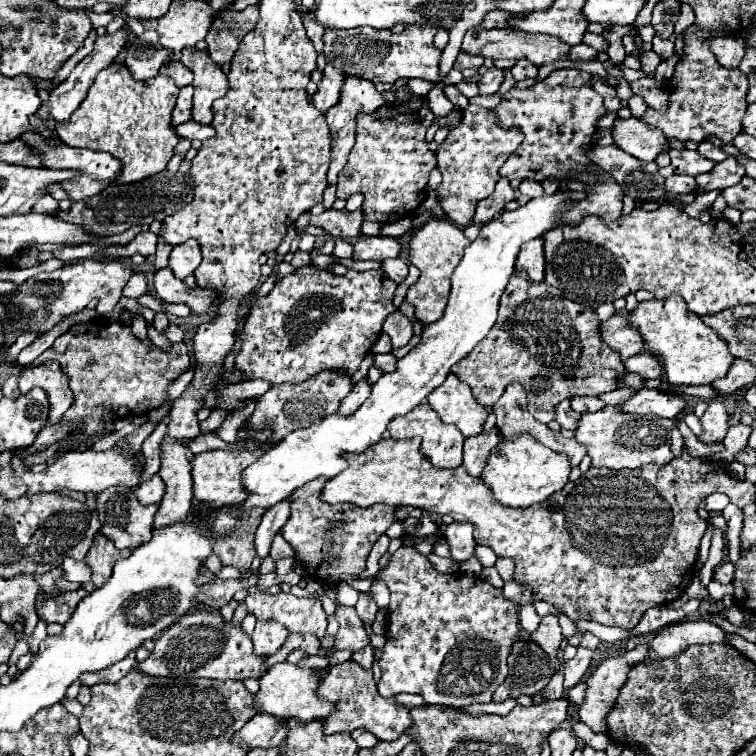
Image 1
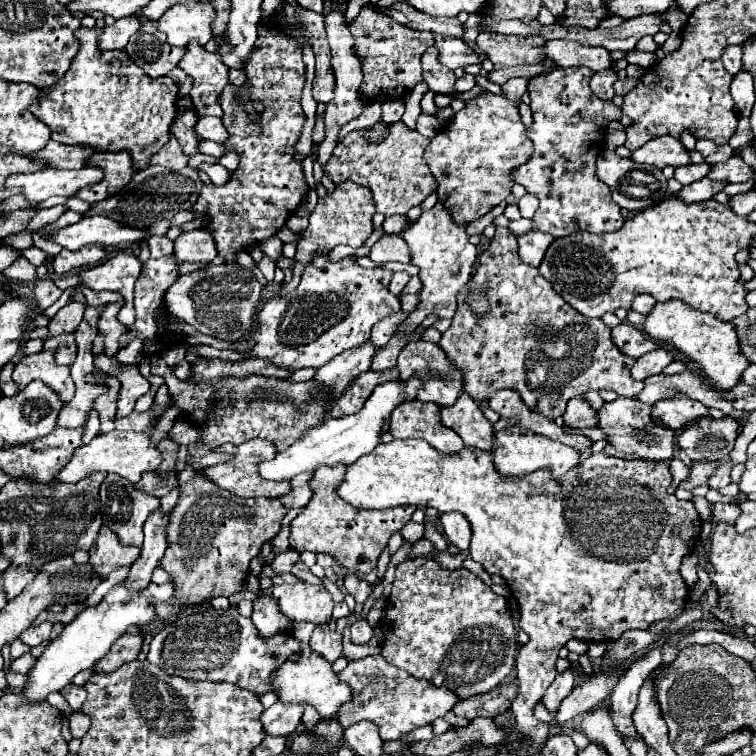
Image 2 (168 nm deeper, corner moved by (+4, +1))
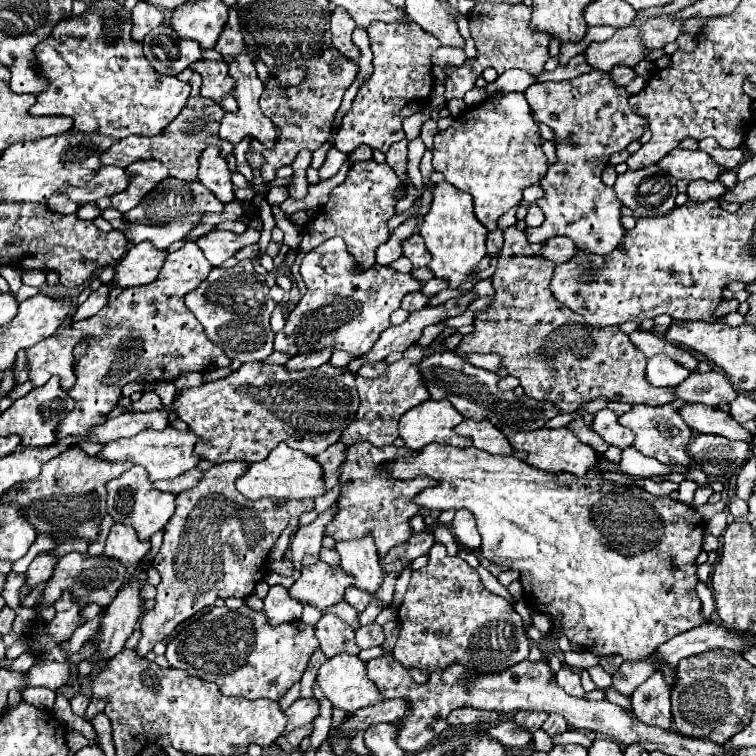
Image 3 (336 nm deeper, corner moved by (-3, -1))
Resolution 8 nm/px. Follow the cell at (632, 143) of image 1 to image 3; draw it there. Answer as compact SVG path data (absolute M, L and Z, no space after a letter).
M674 148L668 156L664 156L664 160L660 160L658 166L674 178L686 180L716 180L718 174L724 170L706 152L684 148Z

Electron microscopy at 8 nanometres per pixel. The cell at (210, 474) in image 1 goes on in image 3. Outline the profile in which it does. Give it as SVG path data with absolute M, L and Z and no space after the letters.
M278 444L268 454L266 460L250 464L248 472L244 472L244 476L240 476L240 480L236 480L236 488L250 500L260 500L260 498L278 498L278 500L296 498L296 500L300 500L300 498L316 498L326 492L324 482L322 482L320 464L312 456L308 456L300 450L294 450L286 444Z

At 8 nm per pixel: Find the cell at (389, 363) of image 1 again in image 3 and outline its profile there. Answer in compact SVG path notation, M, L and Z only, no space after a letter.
M450 350L434 352L426 358L422 358L418 364L418 372L420 372L422 382L428 388L432 400L448 398L464 418L474 418L474 420L490 418L492 424L496 424L496 428L500 428L506 436L516 434L516 432L538 430L544 426L546 420L550 420L558 414L556 406L548 404L546 400L540 402L530 396L518 398L518 396L514 396L514 392L502 392L496 386L498 376L494 372L484 370L484 368L476 368L474 364L456 356Z

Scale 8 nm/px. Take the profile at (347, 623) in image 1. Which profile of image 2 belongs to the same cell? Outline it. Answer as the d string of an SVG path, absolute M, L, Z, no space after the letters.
M357 620L351 626L351 642L353 644L367 644L373 636L373 628L367 624L367 620Z

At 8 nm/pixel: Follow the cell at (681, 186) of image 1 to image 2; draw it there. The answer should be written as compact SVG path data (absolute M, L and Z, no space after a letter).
M703 178L701 182L693 182L693 186L683 186L683 190L677 194L683 202L705 202L711 200L715 194L719 194L725 188L727 182L717 182L711 178Z

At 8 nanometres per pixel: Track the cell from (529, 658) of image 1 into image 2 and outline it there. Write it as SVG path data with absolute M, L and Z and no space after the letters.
M505 678L503 684L491 692L457 702L457 706L453 706L453 712L469 720L479 718L479 716L495 718L511 706L511 700L515 696L517 696L517 678Z

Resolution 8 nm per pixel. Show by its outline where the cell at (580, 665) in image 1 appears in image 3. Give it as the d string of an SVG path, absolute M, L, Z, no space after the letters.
M548 714L546 722L542 724L542 730L546 730L548 736L554 736L554 734L566 732L568 730L568 722L560 714Z

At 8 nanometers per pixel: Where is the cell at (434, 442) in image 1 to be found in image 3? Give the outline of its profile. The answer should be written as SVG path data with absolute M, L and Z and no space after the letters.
M426 400L400 418L398 432L410 450L420 450L430 442L468 448L472 442L452 430L460 420L462 416L448 400Z

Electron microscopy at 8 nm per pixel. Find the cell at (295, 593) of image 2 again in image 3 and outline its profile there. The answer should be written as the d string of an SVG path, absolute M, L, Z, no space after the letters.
M316 562L302 568L302 576L288 588L288 594L302 606L310 604L318 610L326 610L344 598L344 590L348 586L352 586L352 578L346 572L324 562Z

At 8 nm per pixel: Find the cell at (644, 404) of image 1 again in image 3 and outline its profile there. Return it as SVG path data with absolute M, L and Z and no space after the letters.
M684 404L678 410L678 414L696 432L718 434L730 440L746 440L746 442L752 440L752 434L744 430L736 420L732 420L732 416L726 414L724 410L704 406L704 404Z

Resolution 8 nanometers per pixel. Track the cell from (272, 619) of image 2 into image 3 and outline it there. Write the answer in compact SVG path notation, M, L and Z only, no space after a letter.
M272 586L268 596L264 598L264 614L268 618L268 624L278 626L284 622L300 620L302 606L298 600L288 596L288 590L284 586Z

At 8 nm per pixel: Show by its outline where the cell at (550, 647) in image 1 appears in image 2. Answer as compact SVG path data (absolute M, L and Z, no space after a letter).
M393 440L389 444L379 444L373 452L365 454L361 460L353 462L347 468L347 480L339 486L337 492L341 492L341 498L357 508L393 508L393 506L401 506L401 504L413 504L417 508L435 508L439 512L461 512L469 524L471 524L472 538L469 546L469 554L475 562L483 564L483 568L489 574L499 574L505 578L507 586L511 588L517 604L519 604L519 612L521 612L521 620L519 620L519 628L523 632L529 634L529 642L519 648L517 654L517 680L519 680L519 694L511 704L513 716L515 716L515 724L517 730L521 732L523 738L529 740L529 750L539 752L549 726L539 722L537 718L533 718L533 710L535 704L543 698L545 690L551 686L553 678L555 678L555 662L557 662L557 652L565 646L565 642L569 642L571 638L577 640L585 640L585 642L605 642L605 640L619 640L621 634L629 628L641 628L641 630L649 630L653 622L657 620L665 620L665 618L675 618L679 616L679 612L683 610L689 590L679 574L679 566L683 556L693 552L693 546L697 542L699 530L702 527L702 521L697 513L692 501L677 500L674 494L667 494L667 488L671 484L671 474L669 474L669 466L667 462L643 462L643 460L619 460L619 458L611 458L605 456L603 452L599 454L591 454L589 458L585 458L583 462L579 462L579 466L571 468L565 476L561 476L559 480L553 480L553 474L549 470L537 470L525 476L501 476L497 474L497 468L493 464L493 454L491 452L483 452L483 450L475 450L473 446L465 446L461 452L457 454L441 454L439 450L435 450L429 442L425 440Z

